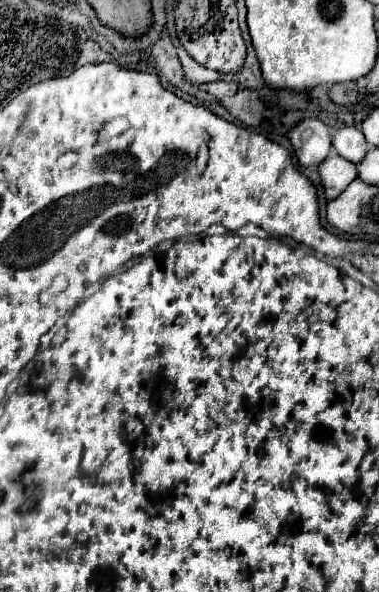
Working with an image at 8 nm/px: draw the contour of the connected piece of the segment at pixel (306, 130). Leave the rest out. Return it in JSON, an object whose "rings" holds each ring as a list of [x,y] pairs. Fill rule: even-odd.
{"rings":[[[303,119],[289,131],[289,141],[297,161],[303,167],[313,167],[325,161],[331,153],[331,133],[321,119]]]}

